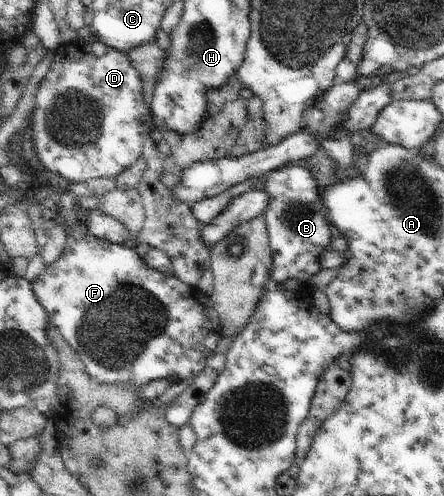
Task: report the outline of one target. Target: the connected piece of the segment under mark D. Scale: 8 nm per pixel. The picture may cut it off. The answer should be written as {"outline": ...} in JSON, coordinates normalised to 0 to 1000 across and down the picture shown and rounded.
{"outline":[[[180,83],[142,87],[122,103],[115,133],[79,190],[68,264],[95,335],[135,351],[144,373],[218,357],[261,361],[277,343],[306,337],[318,327],[331,270],[345,258],[340,216],[322,202],[322,165],[284,107],[232,93],[227,113],[218,113]]]}

